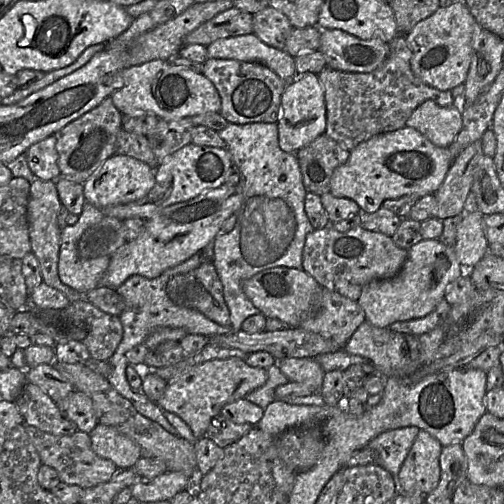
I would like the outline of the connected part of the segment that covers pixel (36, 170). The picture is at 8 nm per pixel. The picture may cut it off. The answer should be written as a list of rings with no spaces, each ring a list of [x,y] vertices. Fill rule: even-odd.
[[[55,134],[50,135],[31,145],[25,152],[27,164],[37,179],[55,182],[61,176],[56,141]]]

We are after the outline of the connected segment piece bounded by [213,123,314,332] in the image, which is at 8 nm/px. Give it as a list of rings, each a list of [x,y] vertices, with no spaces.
[[[228,123],[218,133],[226,142],[233,165],[240,170],[238,186],[243,202],[234,228],[213,240],[213,263],[223,285],[231,329],[239,332],[246,318],[261,313],[245,295],[243,283],[268,269],[302,268],[306,237],[314,228],[305,212],[307,190],[297,155],[280,148],[276,123]]]

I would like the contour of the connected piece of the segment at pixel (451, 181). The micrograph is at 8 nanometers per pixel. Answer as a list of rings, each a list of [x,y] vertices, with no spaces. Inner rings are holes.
[[[477,140],[453,160],[442,184],[434,193],[436,198],[434,217],[444,220],[463,212],[465,200],[471,191],[475,169],[482,156],[486,156],[482,140]]]

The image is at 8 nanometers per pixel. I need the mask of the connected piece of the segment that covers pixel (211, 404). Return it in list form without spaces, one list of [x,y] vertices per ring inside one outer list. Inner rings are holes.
[[[230,357],[209,360],[168,381],[157,405],[163,411],[179,416],[189,425],[194,436],[200,438],[207,435],[210,422],[220,414],[226,404],[244,398],[249,392],[261,387],[267,381],[267,377],[267,369],[251,367],[245,359]]]

